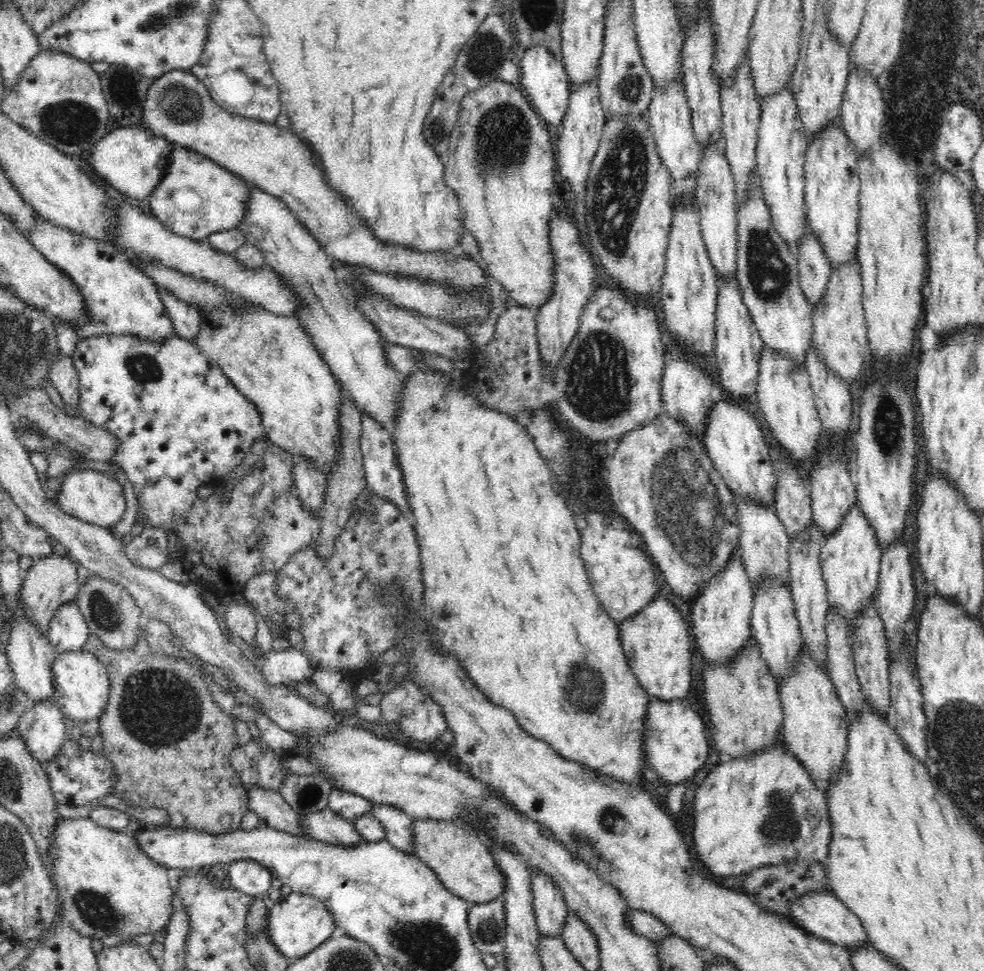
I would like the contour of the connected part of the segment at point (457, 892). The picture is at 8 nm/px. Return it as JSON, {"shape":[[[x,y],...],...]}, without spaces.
{"shape":[[[422,818],[413,822],[412,839],[416,858],[437,874],[444,888],[468,904],[486,904],[485,902],[501,896],[505,878],[498,870],[490,849],[476,834],[467,830],[460,822]]]}

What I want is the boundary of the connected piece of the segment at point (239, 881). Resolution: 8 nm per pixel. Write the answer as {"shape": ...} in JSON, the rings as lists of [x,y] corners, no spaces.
{"shape":[[[238,860],[230,863],[227,885],[244,894],[257,897],[270,888],[271,872],[254,860]]]}

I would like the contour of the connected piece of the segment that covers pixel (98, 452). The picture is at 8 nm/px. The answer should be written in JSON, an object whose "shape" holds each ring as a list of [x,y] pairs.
{"shape":[[[40,387],[26,389],[19,395],[14,395],[14,393],[8,395],[6,405],[14,417],[27,418],[34,429],[40,429],[46,437],[66,444],[67,447],[79,452],[86,459],[108,462],[120,446],[120,441],[110,432],[104,431],[104,429],[96,427],[80,417],[66,415],[66,411],[53,404],[48,393]]]}

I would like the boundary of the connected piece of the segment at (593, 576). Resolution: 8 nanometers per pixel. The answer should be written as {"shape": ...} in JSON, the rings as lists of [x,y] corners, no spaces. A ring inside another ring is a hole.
{"shape":[[[588,512],[585,519],[587,525],[579,529],[581,559],[601,607],[612,620],[621,623],[646,607],[658,595],[652,560],[642,548],[635,548],[630,543],[631,529],[613,528],[608,516],[598,512]]]}

